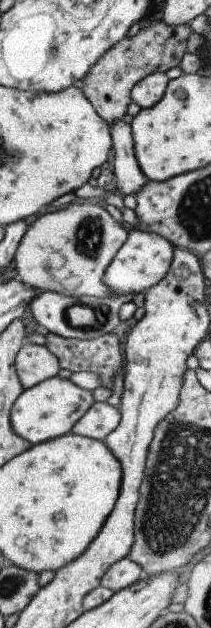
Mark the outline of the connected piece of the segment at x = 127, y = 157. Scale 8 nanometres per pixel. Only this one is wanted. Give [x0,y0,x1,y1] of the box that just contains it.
[109,119,147,195]

